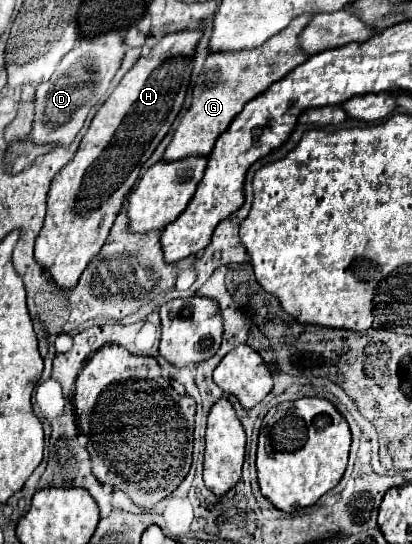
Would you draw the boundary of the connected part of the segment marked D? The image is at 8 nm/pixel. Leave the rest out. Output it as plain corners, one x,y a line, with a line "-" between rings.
109,29
101,31
95,37
81,39
59,63
55,73
47,83
37,87
37,101
35,101
35,121
31,139
35,143
57,143
69,145
79,129
83,127
91,107
107,93
107,87
115,73
119,71
123,57
125,57
125,31
127,29

